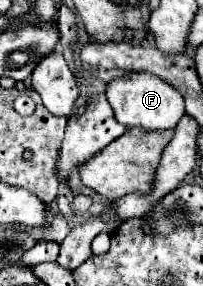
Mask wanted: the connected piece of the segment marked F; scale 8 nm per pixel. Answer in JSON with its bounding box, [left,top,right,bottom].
[107,72,185,132]

